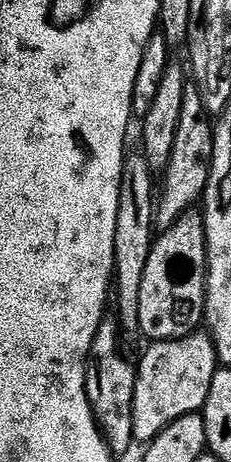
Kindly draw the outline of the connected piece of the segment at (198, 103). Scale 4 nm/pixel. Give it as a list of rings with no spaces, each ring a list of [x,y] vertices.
[[[197,84],[186,85],[174,148],[171,149],[169,166],[163,170],[165,187],[162,190],[160,187],[159,201],[155,206],[155,226],[158,231],[170,230],[186,211],[200,203],[209,183],[215,152],[215,126],[212,121],[209,123],[209,118],[205,115],[205,99],[206,95]]]

